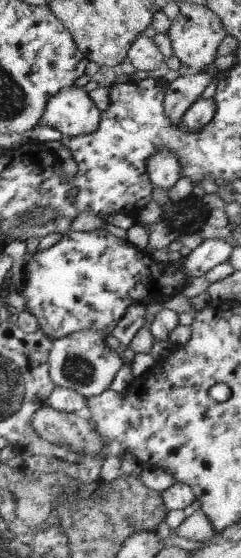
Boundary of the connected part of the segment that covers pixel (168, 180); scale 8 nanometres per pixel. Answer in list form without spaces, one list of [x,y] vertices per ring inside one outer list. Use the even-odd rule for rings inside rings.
[[[159,147],[146,160],[145,170],[153,187],[168,190],[177,182],[180,174],[178,160],[167,147]]]

